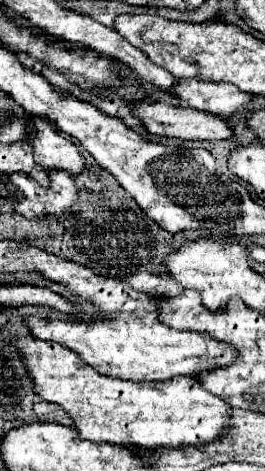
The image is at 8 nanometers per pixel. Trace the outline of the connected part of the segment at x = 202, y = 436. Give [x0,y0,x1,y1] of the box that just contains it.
[17,338,231,448]

